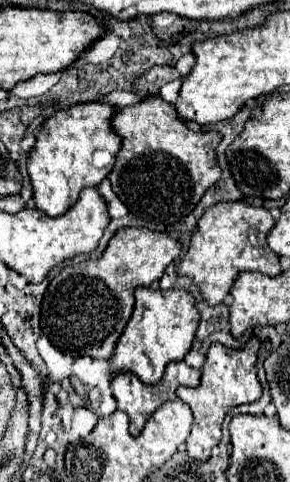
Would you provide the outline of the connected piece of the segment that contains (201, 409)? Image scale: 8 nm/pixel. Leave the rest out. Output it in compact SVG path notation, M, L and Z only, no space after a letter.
M250 337L248 343L242 349L230 349L224 347L222 343L212 343L208 353L206 353L206 363L202 367L202 379L200 385L190 389L190 387L178 387L176 395L190 405L194 413L194 423L192 423L192 433L186 439L188 455L206 461L210 457L210 451L214 445L220 443L220 429L226 413L242 403L252 403L260 399L262 395L262 385L256 377L256 355L260 349L260 341L256 337Z

